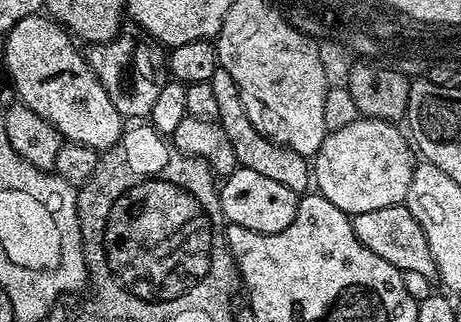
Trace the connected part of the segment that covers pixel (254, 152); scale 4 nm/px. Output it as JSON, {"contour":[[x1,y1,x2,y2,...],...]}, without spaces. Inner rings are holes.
{"contour":[[221,67,216,68,210,81,213,86,213,95,217,98,217,110,219,111,217,123,223,127,225,134,229,134,229,143,233,145,233,154,237,154,239,167,262,174,264,178,269,178,272,182,281,182,281,186,289,186,289,190,297,194,306,193,313,184,313,172,309,167,308,157,297,154,282,143,274,144,269,137,262,136,255,129,255,124,251,121,246,106,243,105,245,97,240,92,237,82,229,78,226,70]]}

